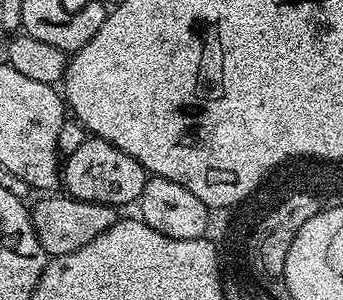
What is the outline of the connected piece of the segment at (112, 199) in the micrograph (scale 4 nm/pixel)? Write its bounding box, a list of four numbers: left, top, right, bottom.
[62,135,149,206]

